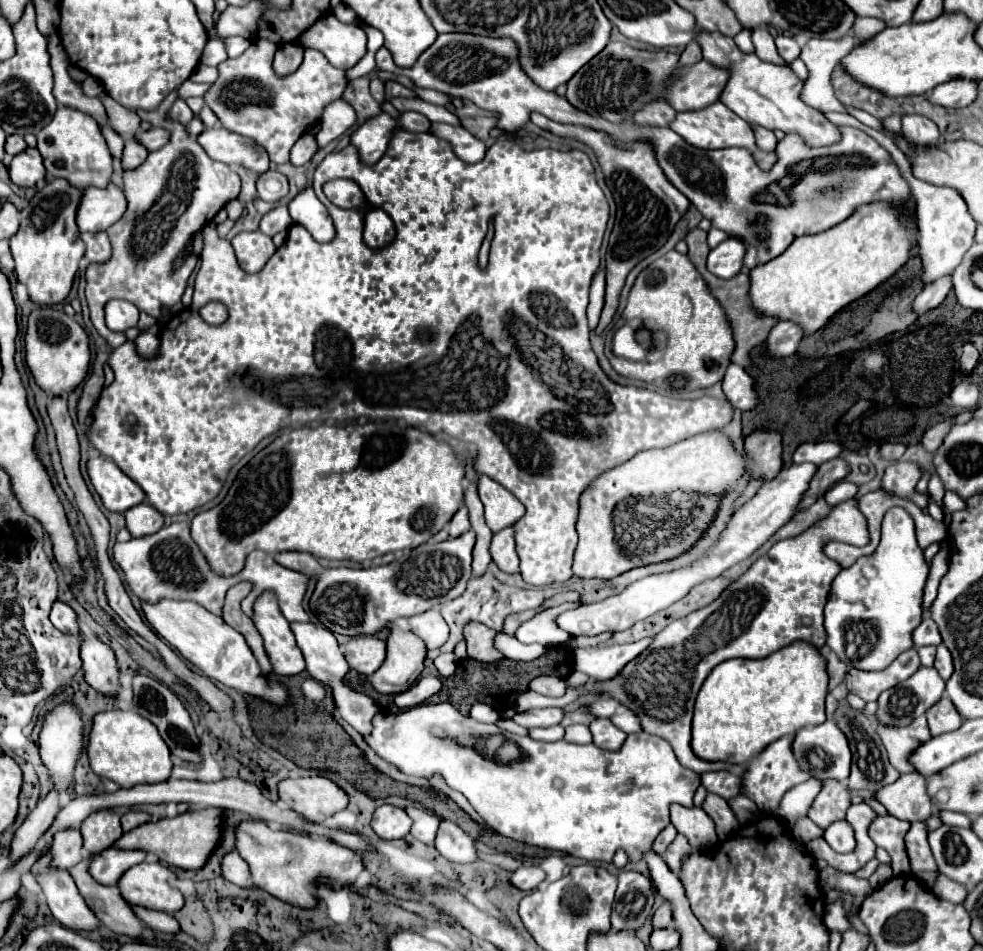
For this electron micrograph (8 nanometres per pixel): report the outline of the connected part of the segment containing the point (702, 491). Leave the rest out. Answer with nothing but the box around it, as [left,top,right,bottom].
[574,431,744,579]

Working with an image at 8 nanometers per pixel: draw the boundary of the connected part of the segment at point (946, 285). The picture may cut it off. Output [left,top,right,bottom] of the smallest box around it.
[912,277,952,315]

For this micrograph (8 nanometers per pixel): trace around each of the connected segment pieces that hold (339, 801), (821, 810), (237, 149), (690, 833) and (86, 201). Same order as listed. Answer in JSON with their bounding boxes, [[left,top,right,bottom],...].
[[278,777,348,823],[808,781,850,829],[196,127,270,175],[670,805,718,851],[78,183,126,231]]

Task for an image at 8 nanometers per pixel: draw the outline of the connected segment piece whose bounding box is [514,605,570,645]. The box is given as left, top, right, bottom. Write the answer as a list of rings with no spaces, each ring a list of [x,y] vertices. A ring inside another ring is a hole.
[[[552,607],[552,609],[546,609],[538,615],[534,615],[530,621],[522,623],[514,637],[520,641],[520,643],[540,643],[540,645],[558,645],[558,643],[566,643],[570,639],[570,633],[562,631],[556,623],[554,623],[554,617],[558,613],[562,613],[566,607]]]

